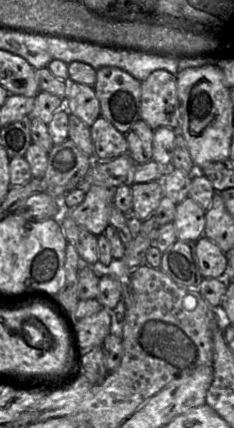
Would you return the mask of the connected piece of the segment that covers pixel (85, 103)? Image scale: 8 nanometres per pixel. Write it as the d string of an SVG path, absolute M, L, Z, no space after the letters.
M67 82L65 108L91 126L100 117L100 103L92 87L86 84Z

